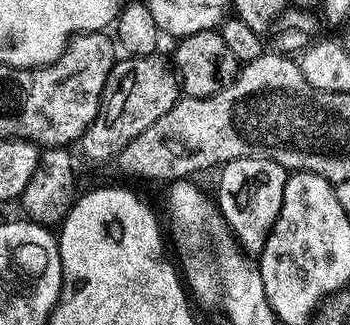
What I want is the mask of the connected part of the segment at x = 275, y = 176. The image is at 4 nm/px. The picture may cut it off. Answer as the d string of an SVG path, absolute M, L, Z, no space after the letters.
M235 158L222 167L217 205L238 245L252 256L263 253L271 225L277 220L288 171L268 158Z

